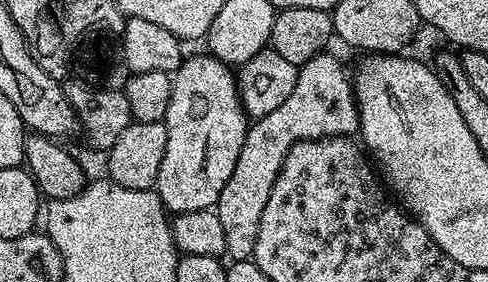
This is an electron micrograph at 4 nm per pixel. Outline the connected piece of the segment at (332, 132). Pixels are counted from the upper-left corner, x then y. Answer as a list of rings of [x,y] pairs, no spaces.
[[[329,51],[313,56],[298,69],[296,86],[292,94],[272,110],[272,114],[259,116],[247,127],[244,146],[240,146],[240,158],[236,158],[236,170],[232,178],[220,190],[216,211],[224,229],[226,256],[231,261],[249,260],[256,246],[256,234],[260,234],[260,214],[268,202],[268,194],[282,168],[284,158],[297,140],[320,140],[323,136],[345,136],[358,132],[358,101],[354,99],[351,73],[330,56]]]

